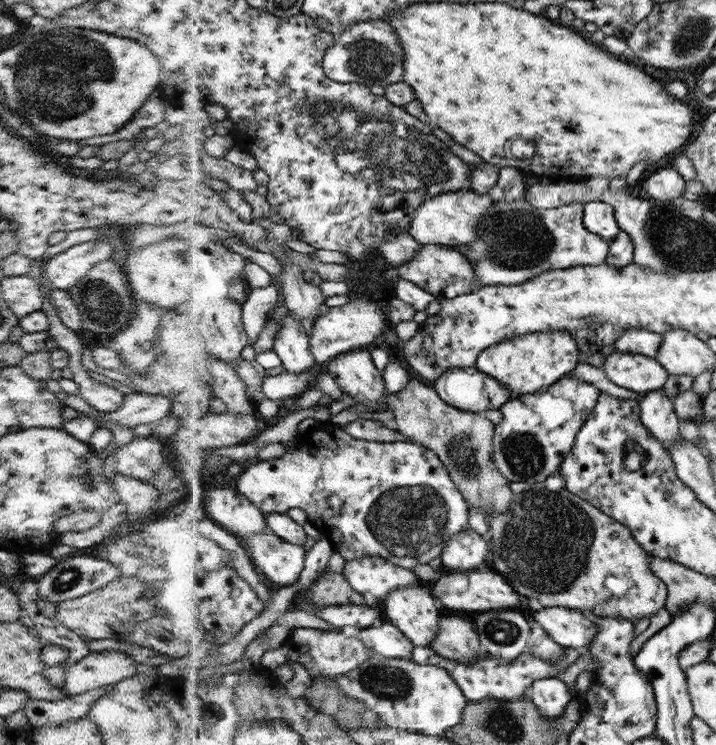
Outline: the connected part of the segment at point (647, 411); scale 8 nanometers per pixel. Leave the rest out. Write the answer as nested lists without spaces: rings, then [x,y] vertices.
[[[663,389],[648,392],[638,401],[642,413],[642,421],[649,432],[663,444],[665,449],[678,437],[678,415],[674,401],[667,396]]]

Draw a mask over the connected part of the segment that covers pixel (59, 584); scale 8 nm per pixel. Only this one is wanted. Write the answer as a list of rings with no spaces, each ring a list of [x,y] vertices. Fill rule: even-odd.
[[[68,555],[62,557],[48,572],[37,577],[38,593],[54,604],[78,598],[98,590],[112,582],[120,574],[119,569],[108,560],[98,559],[91,555]]]

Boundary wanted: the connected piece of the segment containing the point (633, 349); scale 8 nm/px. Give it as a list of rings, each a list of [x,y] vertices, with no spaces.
[[[632,328],[624,331],[624,334],[616,339],[615,348],[622,352],[640,353],[656,358],[662,342],[663,335],[660,333],[648,331],[648,329]]]

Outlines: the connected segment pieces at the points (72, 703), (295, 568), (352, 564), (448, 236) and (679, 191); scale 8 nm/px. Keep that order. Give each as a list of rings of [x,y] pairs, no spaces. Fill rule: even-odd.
[[[106,687],[94,688],[77,696],[64,697],[58,701],[29,698],[24,705],[24,712],[30,727],[58,726],[68,720],[76,720],[89,714],[89,709],[106,692]]]
[[[269,531],[245,539],[254,565],[273,586],[287,587],[299,582],[307,567],[304,545],[294,544]]]
[[[366,556],[348,561],[345,576],[362,594],[372,593],[378,604],[400,587],[420,583],[413,569],[402,567],[382,556]]]
[[[471,189],[440,193],[416,211],[411,233],[423,245],[440,244],[454,248],[466,246],[477,238],[475,231],[478,223],[492,205],[494,203],[490,201],[488,194],[475,193]]]
[[[673,167],[656,170],[642,181],[642,186],[657,202],[682,199],[686,188],[685,180]]]

